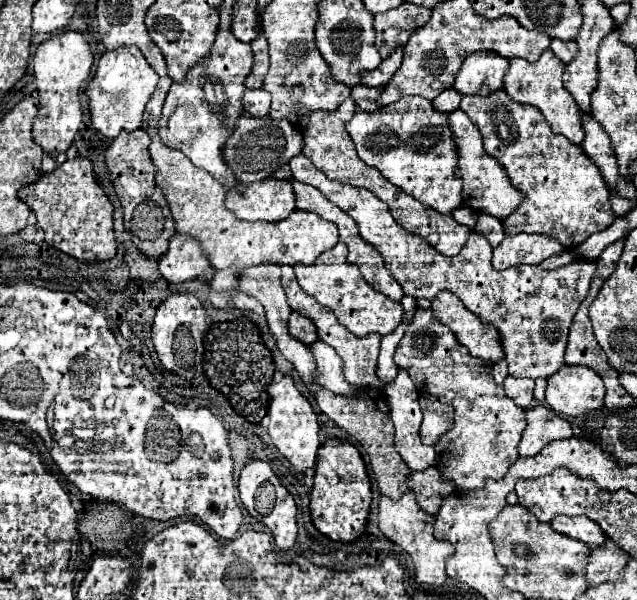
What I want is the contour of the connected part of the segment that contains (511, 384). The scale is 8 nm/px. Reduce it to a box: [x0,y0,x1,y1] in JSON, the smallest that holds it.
[503,377,535,409]

